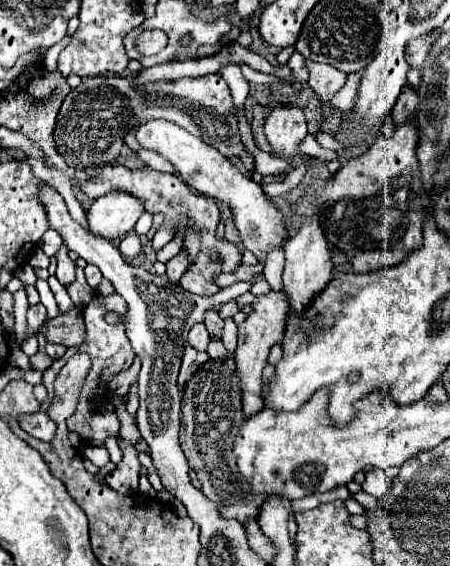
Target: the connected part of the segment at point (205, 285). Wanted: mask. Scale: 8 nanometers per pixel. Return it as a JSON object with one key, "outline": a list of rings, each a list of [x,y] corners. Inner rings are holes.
{"outline":[[[107,164],[95,178],[91,178],[87,182],[81,182],[79,188],[91,200],[107,194],[109,190],[127,190],[127,192],[131,192],[133,196],[137,196],[143,202],[143,206],[145,206],[147,212],[151,212],[151,214],[161,212],[165,216],[165,222],[169,222],[177,214],[185,212],[189,216],[189,222],[187,224],[193,226],[193,230],[187,234],[185,244],[183,244],[183,248],[187,248],[187,252],[189,252],[191,266],[189,266],[187,274],[179,280],[179,284],[183,288],[187,288],[191,294],[211,296],[211,294],[219,292],[219,288],[211,282],[211,278],[215,274],[221,274],[221,272],[231,272],[231,270],[235,270],[241,264],[239,250],[233,244],[229,244],[225,240],[219,240],[215,236],[215,228],[219,224],[219,208],[217,208],[215,200],[213,198],[199,196],[195,190],[191,190],[175,174],[163,174],[163,172],[155,172],[151,168],[127,170],[123,166],[111,166],[111,164]]]}

